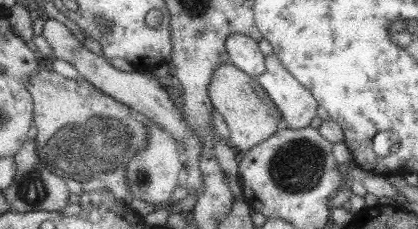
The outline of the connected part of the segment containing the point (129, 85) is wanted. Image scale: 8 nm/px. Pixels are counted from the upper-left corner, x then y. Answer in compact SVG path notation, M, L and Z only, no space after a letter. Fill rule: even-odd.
M44 17L44 24L41 36L51 47L52 56L66 60L78 71L81 79L88 81L95 89L101 93L116 99L119 103L126 105L128 108L139 112L145 116L152 124L157 124L163 131L166 131L174 140L177 141L180 153L185 161L186 182L184 187L194 189L195 194L201 193L204 189L204 182L200 181L200 171L198 168L201 145L198 143L198 137L193 135L189 126L185 123L181 112L174 106L174 103L168 98L168 93L164 85L154 78L154 75L139 72L125 72L115 69L107 59L92 53L85 43L80 43L70 30L63 23Z

